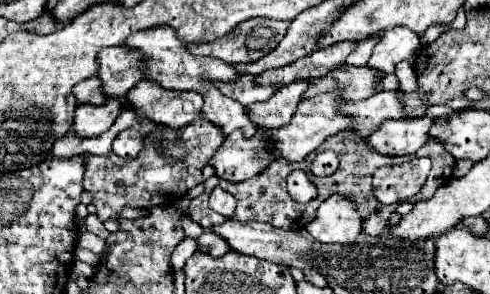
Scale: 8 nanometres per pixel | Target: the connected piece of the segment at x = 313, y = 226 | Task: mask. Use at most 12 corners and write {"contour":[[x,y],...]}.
{"contour":[[332,195],[306,231],[348,245],[362,233],[354,203]]}

